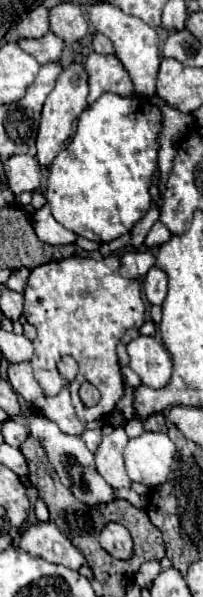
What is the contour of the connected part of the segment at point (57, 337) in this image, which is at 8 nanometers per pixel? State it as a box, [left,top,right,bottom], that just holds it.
[22,255,144,421]

